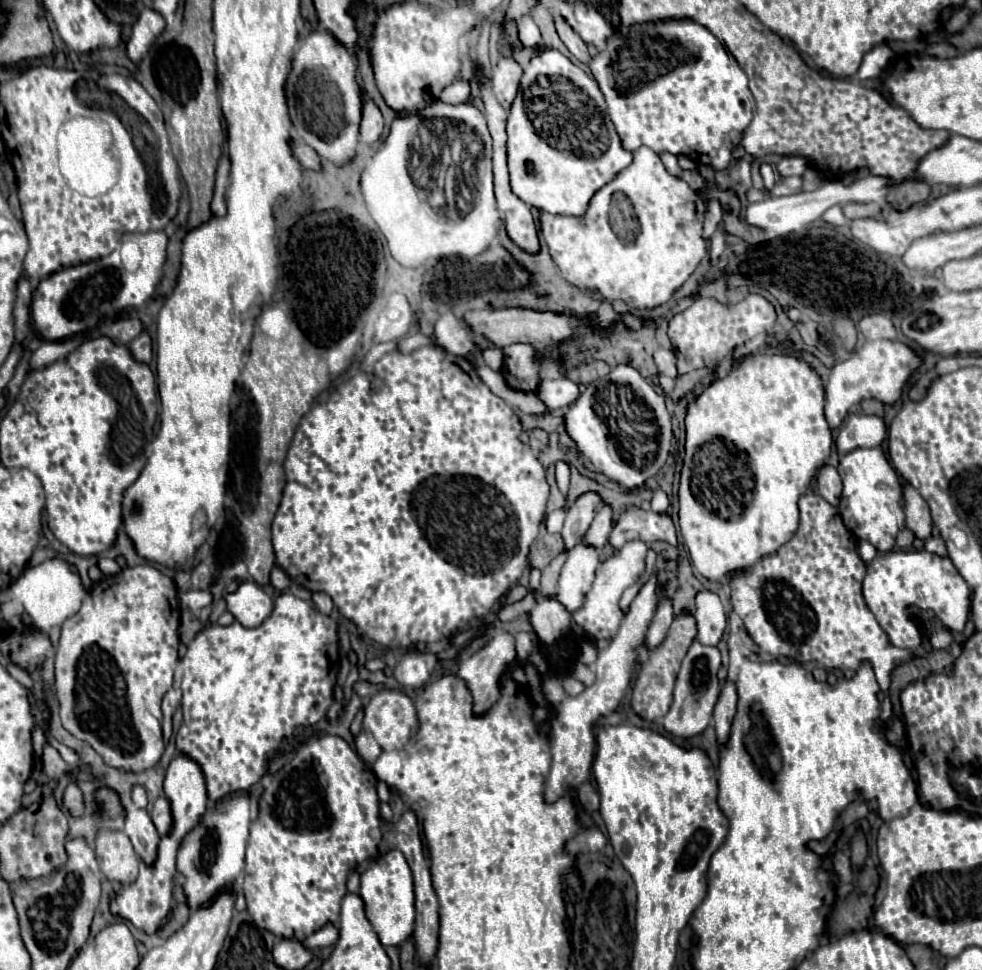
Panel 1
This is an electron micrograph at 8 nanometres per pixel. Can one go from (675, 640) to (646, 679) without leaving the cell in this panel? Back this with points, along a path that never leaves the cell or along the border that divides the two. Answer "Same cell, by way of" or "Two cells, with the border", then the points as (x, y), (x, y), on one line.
Same cell, by way of (658, 658)

